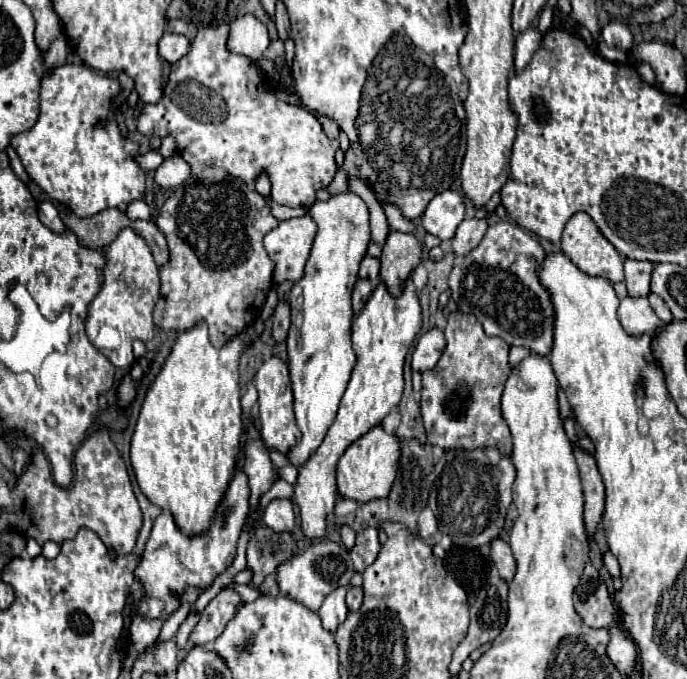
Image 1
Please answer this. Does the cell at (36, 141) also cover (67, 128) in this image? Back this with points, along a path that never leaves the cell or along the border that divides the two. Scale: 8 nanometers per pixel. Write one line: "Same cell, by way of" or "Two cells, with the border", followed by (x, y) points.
Same cell, by way of (39, 134), (57, 139)

